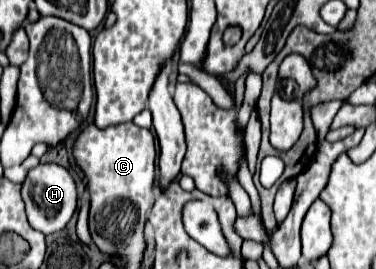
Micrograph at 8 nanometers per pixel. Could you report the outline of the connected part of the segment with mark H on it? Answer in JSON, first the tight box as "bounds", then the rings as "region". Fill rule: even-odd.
{"bounds":[22,163,78,235],"region":[[[40,163],[36,169],[32,169],[22,183],[22,197],[26,201],[26,215],[32,227],[42,231],[44,235],[58,233],[66,229],[72,215],[78,209],[78,191],[76,181],[70,175],[70,171],[56,163]]]}

